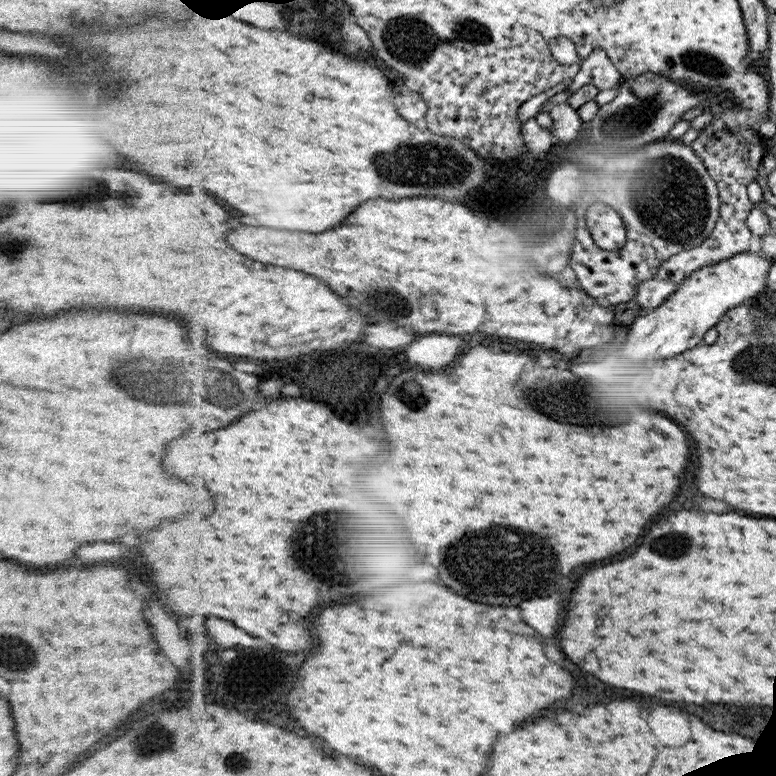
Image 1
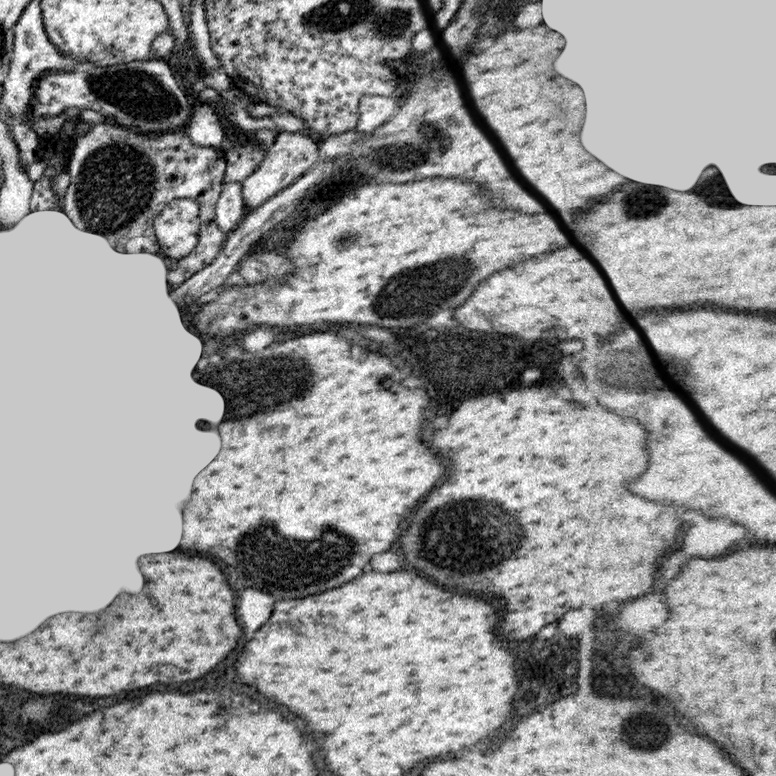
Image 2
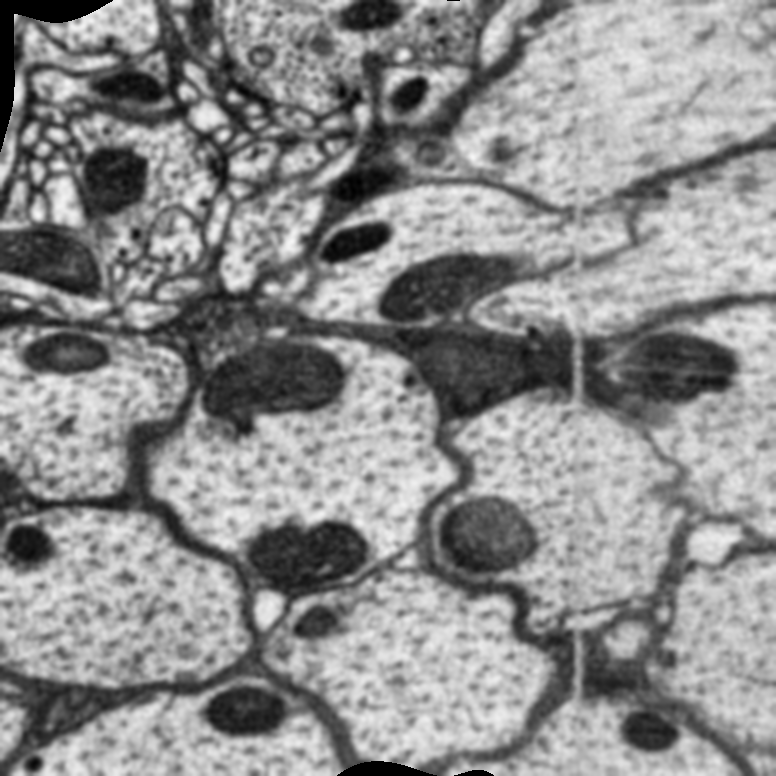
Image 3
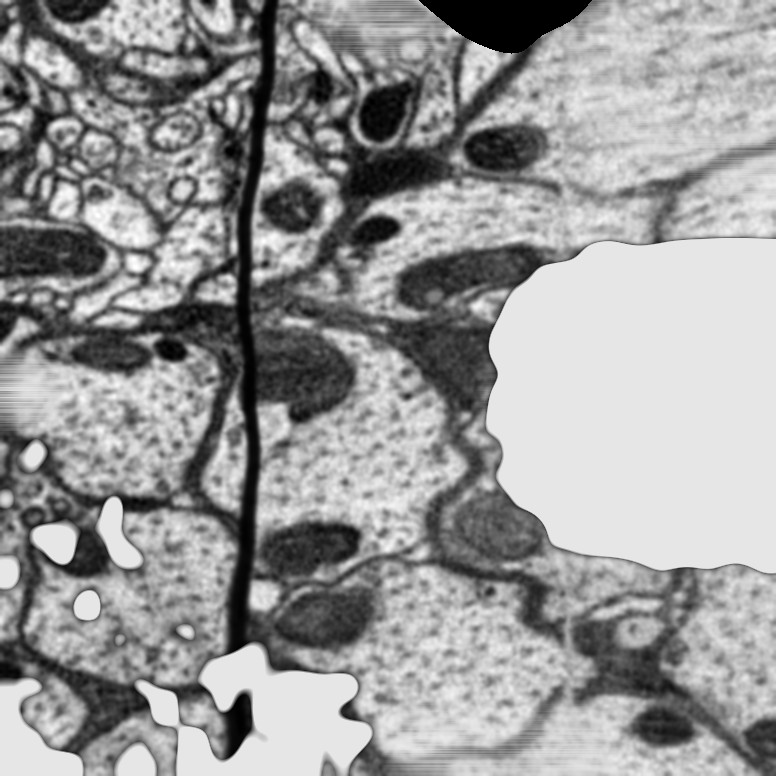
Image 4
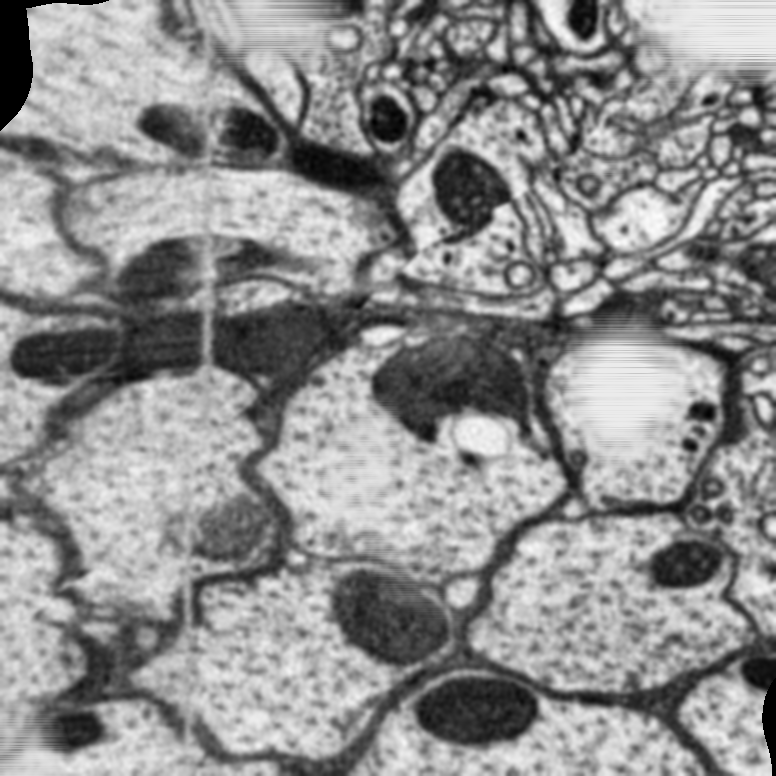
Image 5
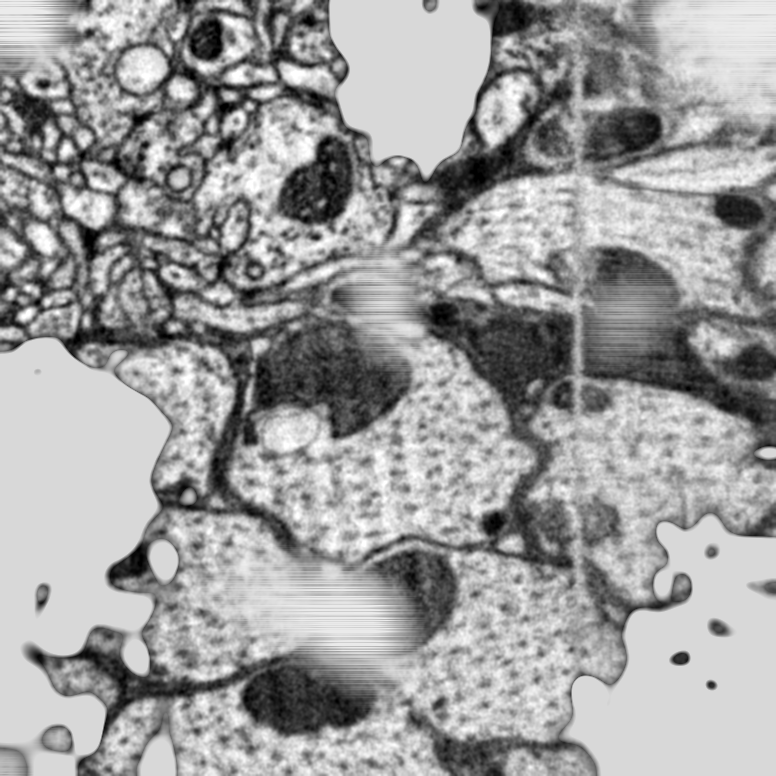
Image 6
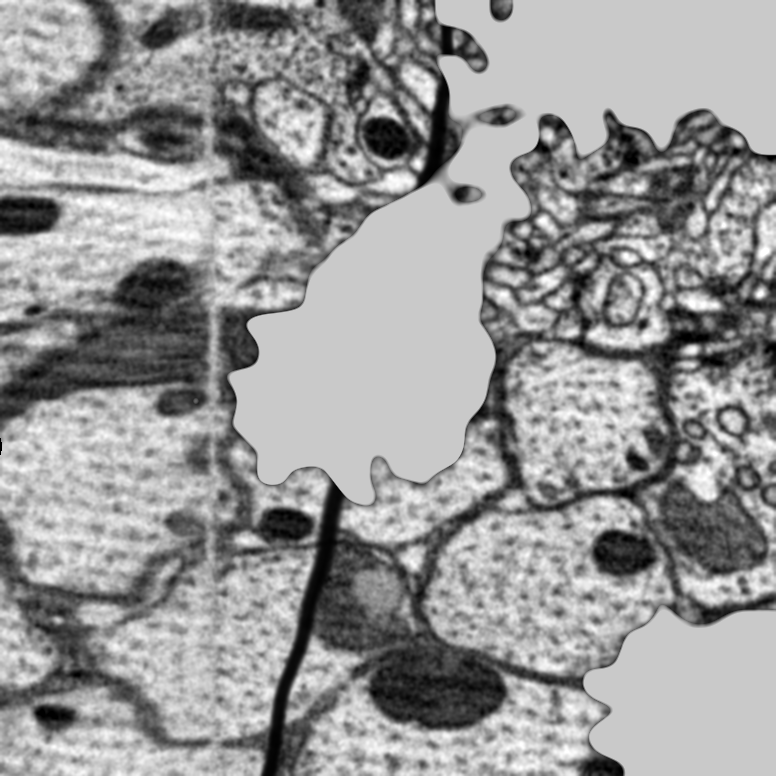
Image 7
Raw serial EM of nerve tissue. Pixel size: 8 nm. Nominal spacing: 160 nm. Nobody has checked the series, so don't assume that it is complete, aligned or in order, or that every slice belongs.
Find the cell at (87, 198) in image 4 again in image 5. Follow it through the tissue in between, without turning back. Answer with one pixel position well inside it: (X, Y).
(637, 220)

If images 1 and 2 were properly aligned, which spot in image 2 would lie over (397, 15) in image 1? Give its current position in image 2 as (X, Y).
(393, 4)

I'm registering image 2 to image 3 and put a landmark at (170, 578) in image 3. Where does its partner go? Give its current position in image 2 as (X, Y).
(173, 576)

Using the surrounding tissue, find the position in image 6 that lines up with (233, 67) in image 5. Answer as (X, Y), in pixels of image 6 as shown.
(552, 75)

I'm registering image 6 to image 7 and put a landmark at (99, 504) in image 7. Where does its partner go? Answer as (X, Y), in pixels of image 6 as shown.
(683, 502)

